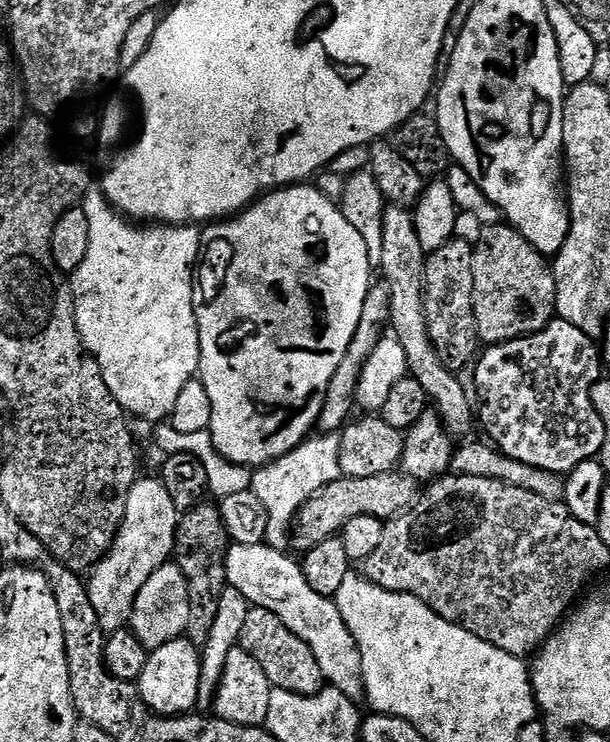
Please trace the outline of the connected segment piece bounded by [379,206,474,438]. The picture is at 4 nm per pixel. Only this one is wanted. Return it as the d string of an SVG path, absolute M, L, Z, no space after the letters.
M404 206L389 207L382 224L383 255L379 271L384 274L383 283L390 290L390 328L398 342L402 342L402 350L406 350L409 373L422 382L422 388L444 421L444 427L453 437L460 438L472 428L474 404L459 384L457 373L444 365L439 350L432 343L430 316L426 311L426 288L424 292L424 279L430 276L430 260L420 241L421 229L416 228L416 220L408 212L411 211Z

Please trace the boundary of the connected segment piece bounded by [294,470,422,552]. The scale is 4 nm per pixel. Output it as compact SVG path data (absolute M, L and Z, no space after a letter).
M403 470L378 474L374 478L350 478L345 476L325 486L316 496L301 506L294 523L294 546L307 552L319 543L343 532L346 522L354 518L378 518L385 522L416 507L422 495L421 481Z

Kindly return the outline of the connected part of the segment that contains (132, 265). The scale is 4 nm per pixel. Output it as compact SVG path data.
M100 190L89 191L82 201L82 207L87 220L90 221L90 246L82 266L78 266L78 270L70 276L72 293L76 299L76 321L80 337L84 347L98 362L102 370L102 378L106 378L106 386L110 386L110 394L114 394L114 398L122 405L125 412L133 417L141 416L144 420L152 420L151 422L167 421L174 410L174 402L178 402L178 394L182 386L193 380L200 370L200 327L196 321L192 290L194 273L202 256L201 229L196 226L141 226L139 223L129 222L109 204L103 191Z

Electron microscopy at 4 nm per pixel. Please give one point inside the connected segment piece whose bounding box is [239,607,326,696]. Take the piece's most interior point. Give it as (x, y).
(289, 664)

